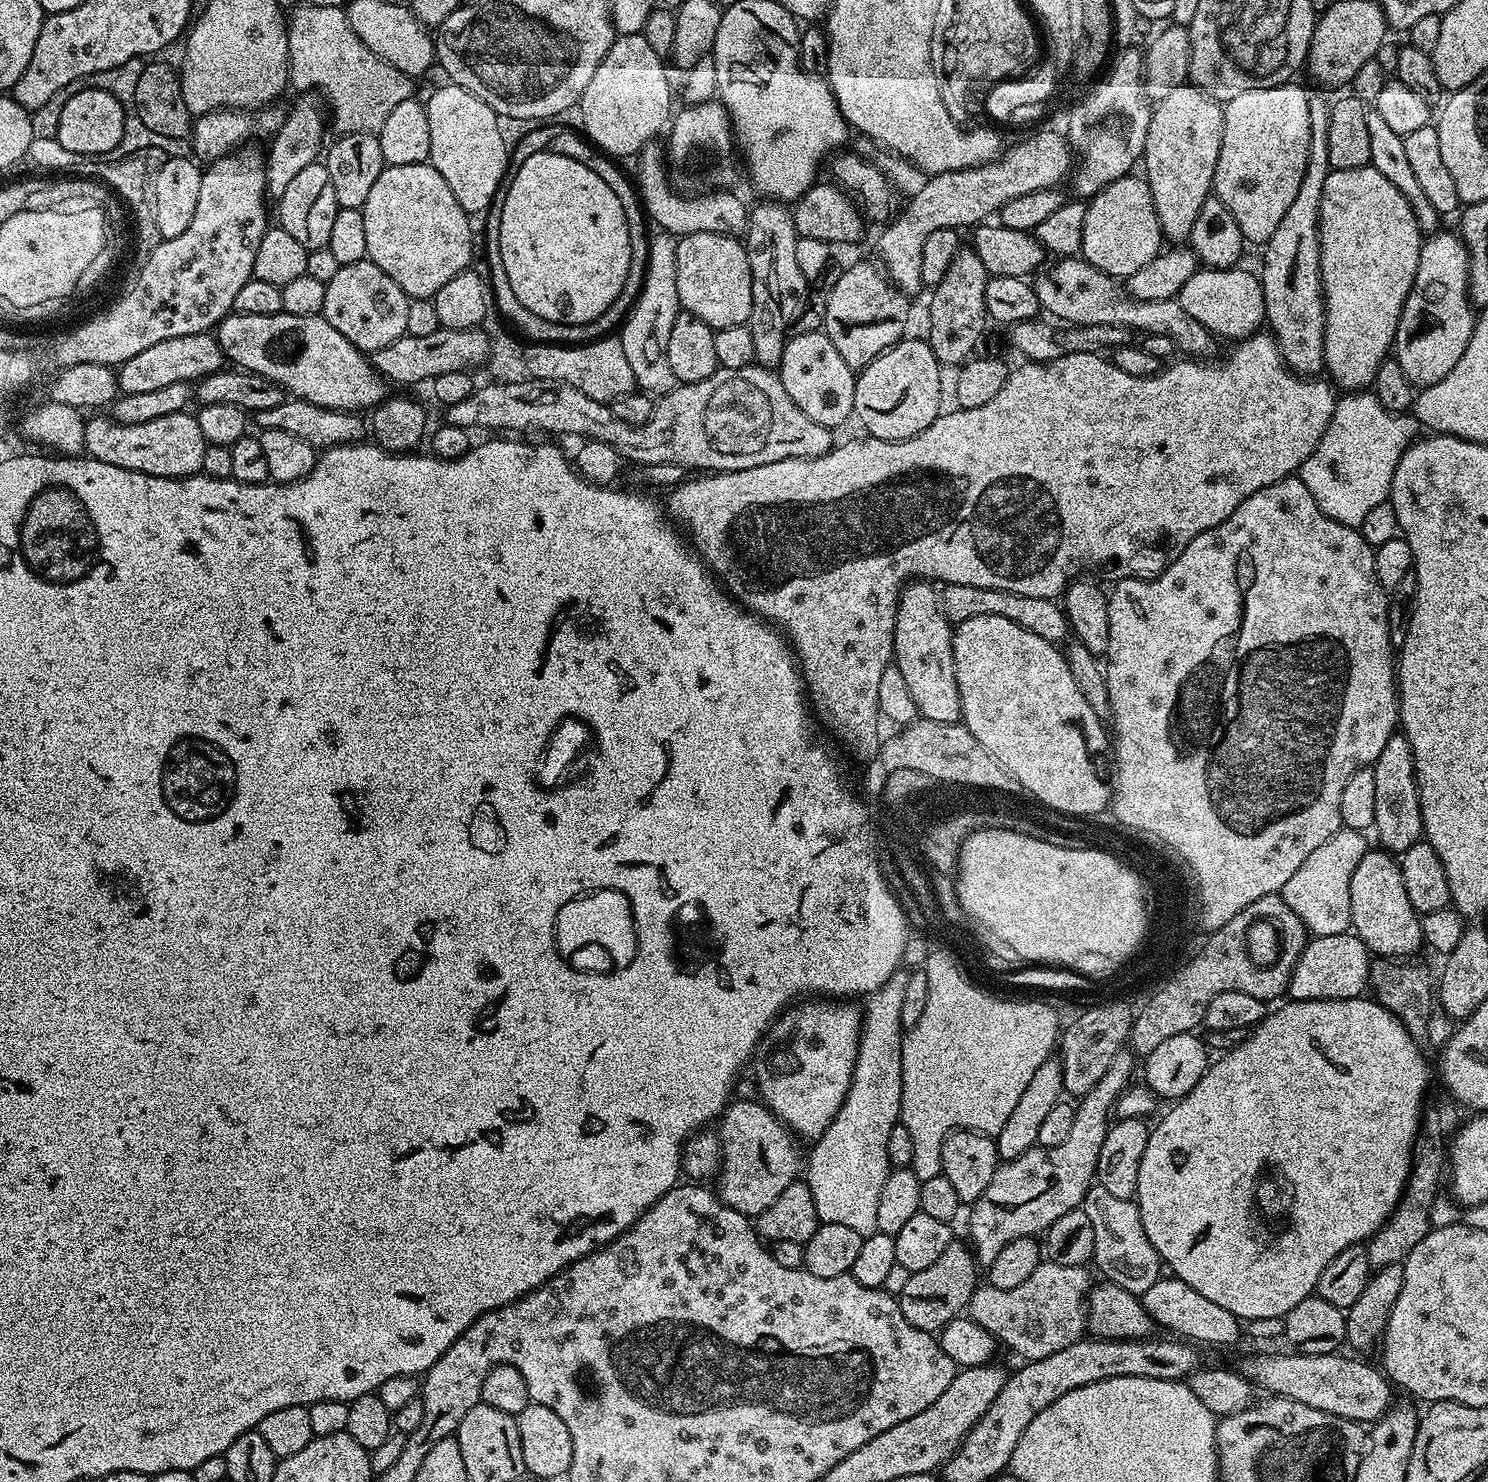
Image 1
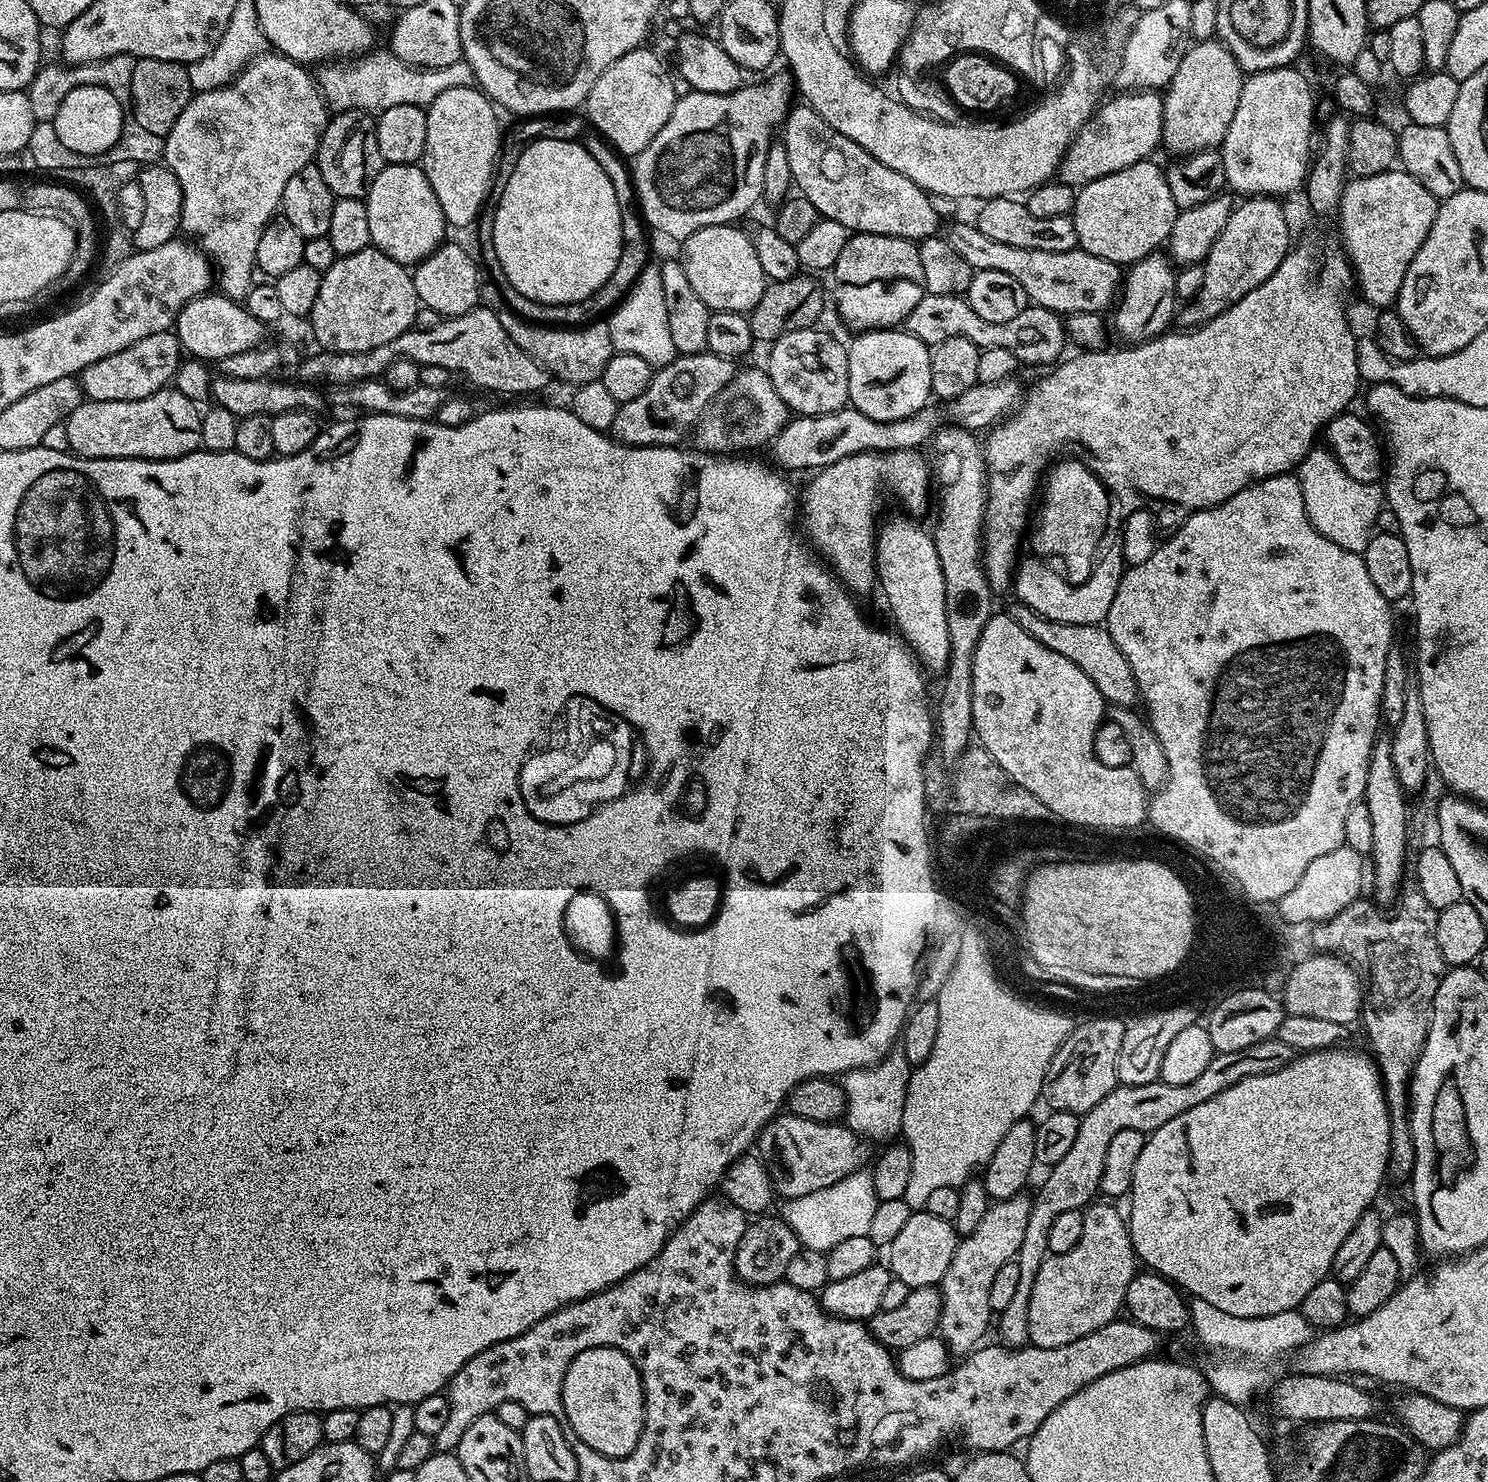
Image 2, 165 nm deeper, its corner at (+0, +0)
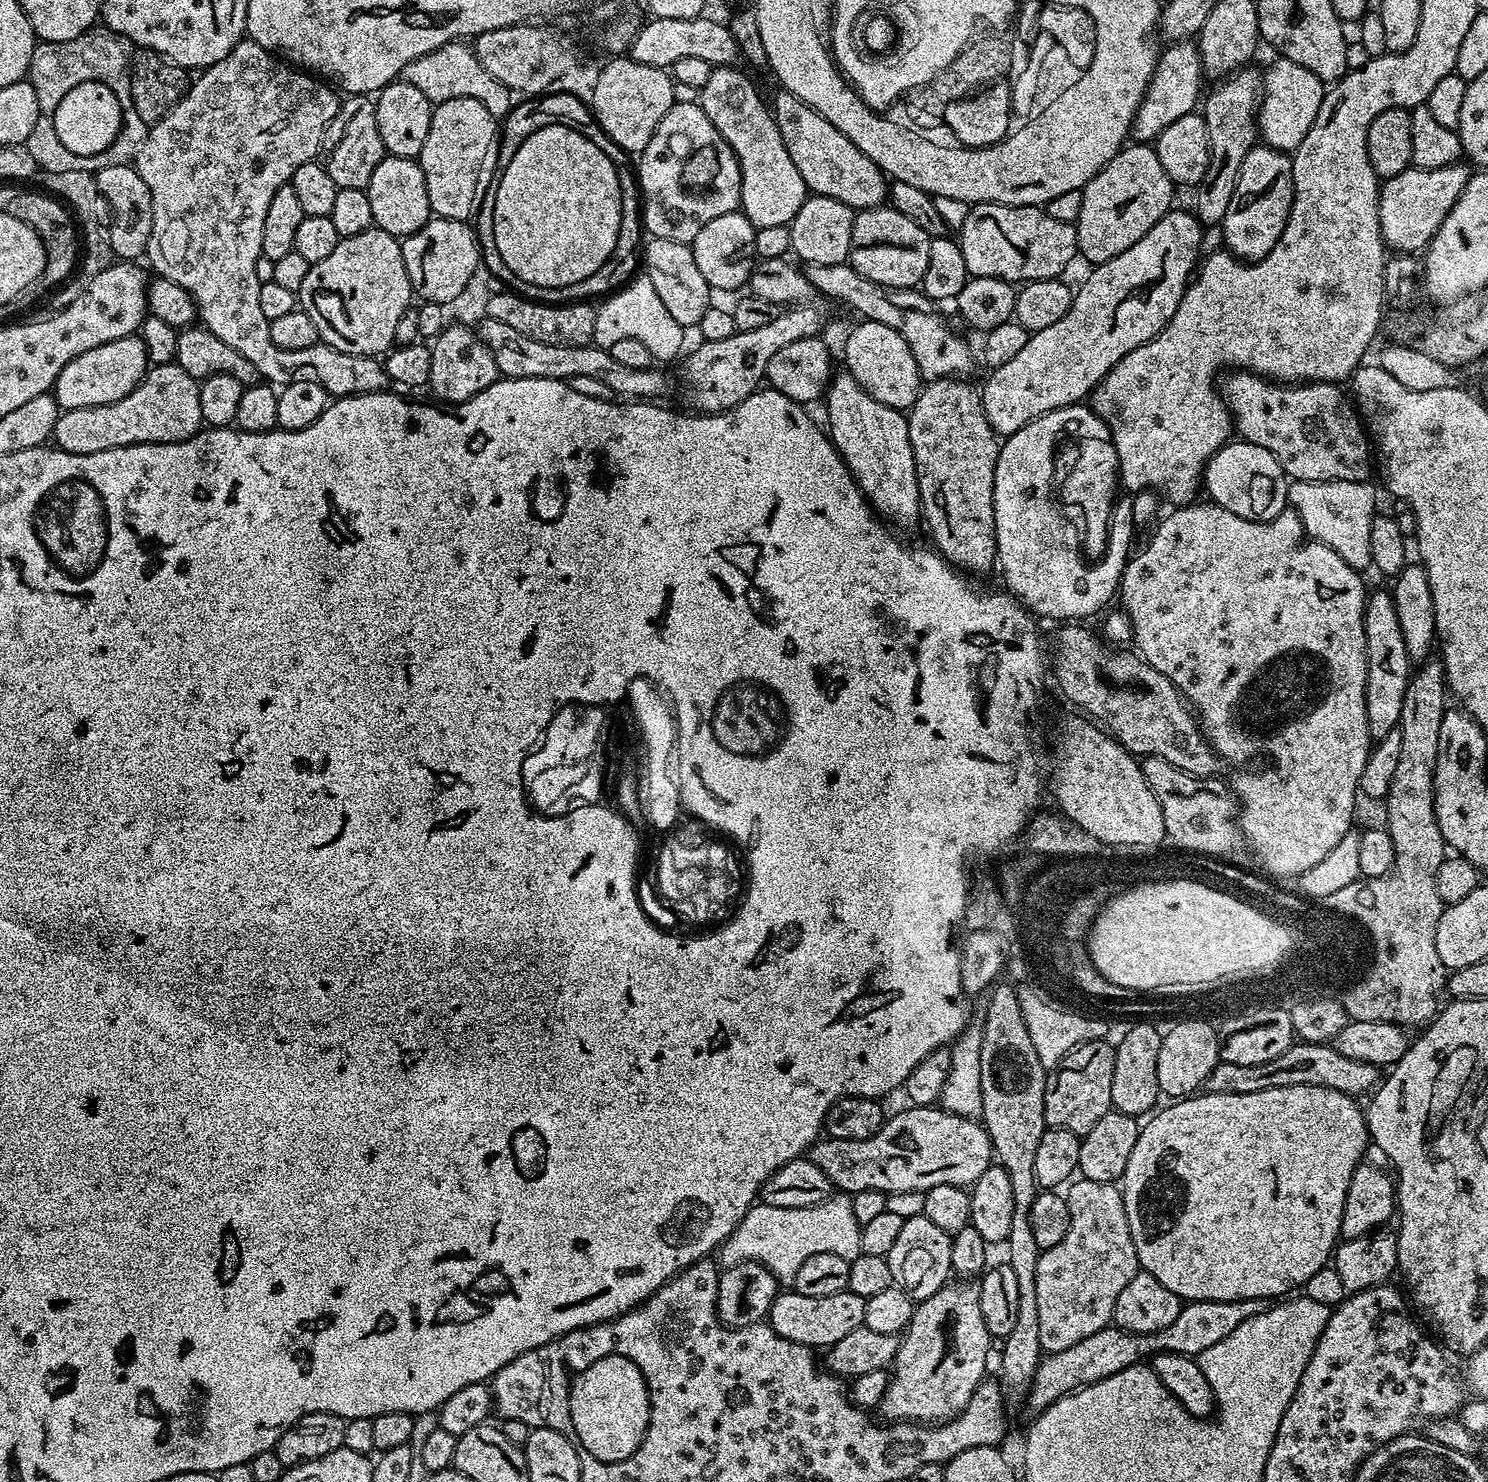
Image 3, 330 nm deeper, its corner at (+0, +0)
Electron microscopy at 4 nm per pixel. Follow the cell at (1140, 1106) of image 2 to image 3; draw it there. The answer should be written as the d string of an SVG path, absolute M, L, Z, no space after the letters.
M1293 1042L1274 1062L1262 1062L1262 1066L1234 1066L1234 1062L1221 1062L1214 1066L1210 1078L1206 1078L1204 1092L1214 1094L1250 1094L1254 1090L1274 1090L1278 1086L1322 1086L1326 1090L1338 1090L1353 1098L1371 1093L1377 1087L1382 1072L1370 1062L1354 1062L1338 1054L1331 1044L1306 1044Z

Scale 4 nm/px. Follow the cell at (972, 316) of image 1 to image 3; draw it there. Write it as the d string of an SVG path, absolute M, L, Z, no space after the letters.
M954 376L927 381L906 415L916 463L920 510L923 523L928 523L928 532L933 540L931 543L953 568L973 574L988 572L991 568L993 571L998 564L994 530L994 466L998 462L1001 441L986 418L981 389L968 383L972 382Z

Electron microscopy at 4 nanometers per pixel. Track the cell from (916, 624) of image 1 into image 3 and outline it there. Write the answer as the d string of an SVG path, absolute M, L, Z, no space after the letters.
M847 370L837 371L828 381L823 404L828 415L826 431L832 445L844 459L873 512L897 529L919 525L922 520L920 491L907 415L901 409L882 406L882 402L870 398Z

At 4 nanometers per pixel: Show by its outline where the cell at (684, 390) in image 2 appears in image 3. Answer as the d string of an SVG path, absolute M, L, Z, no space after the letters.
M810 303L801 308L786 308L776 315L774 322L766 322L766 326L758 326L758 330L736 331L730 338L700 342L700 345L692 353L689 351L683 357L683 360L685 359L684 369L680 372L680 378L684 382L684 396L688 399L689 404L687 407L696 414L715 414L728 412L746 398L750 398L750 394L757 391L767 377L770 358L774 358L774 354L778 354L778 350L782 350L782 346L790 346L790 342L798 342L802 338L811 336L820 336L823 333L824 312L816 307L815 303Z

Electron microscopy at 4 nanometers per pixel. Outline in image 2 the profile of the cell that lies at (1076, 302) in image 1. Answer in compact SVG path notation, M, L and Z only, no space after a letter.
M956 222L944 234L955 253L969 264L973 272L982 270L1002 270L1002 274L1010 274L1026 290L1029 301L1035 307L1045 308L1057 314L1070 312L1098 312L1104 308L1111 309L1122 287L1122 268L1114 262L1106 262L1106 258L1098 258L1098 254L1090 254L1079 246L1070 250L1055 252L1054 250L1030 250L1022 246L1006 246L1006 242L997 242L982 234L980 228L973 223Z

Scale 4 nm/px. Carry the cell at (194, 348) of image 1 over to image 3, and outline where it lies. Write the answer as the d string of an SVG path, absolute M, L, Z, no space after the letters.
M139 335L118 338L114 342L106 342L106 346L94 346L94 350L86 350L86 354L78 354L78 358L74 358L74 362L66 362L66 366L60 371L56 379L54 395L61 409L64 410L118 402L122 398L126 398L126 394L130 394L130 390L134 390L142 382L149 367L146 346Z

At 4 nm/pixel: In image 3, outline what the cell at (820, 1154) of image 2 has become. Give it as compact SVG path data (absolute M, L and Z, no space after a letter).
M908 1106L905 1112L896 1112L885 1119L884 1124L870 1138L862 1140L834 1140L821 1138L812 1145L810 1159L826 1178L830 1178L833 1189L844 1194L862 1190L878 1190L885 1194L897 1192L926 1193L934 1186L958 1186L968 1188L976 1184L988 1168L993 1167L994 1153L987 1130L979 1119L958 1116L944 1111L940 1106Z

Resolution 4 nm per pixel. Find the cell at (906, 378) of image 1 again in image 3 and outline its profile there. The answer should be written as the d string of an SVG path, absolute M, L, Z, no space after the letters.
M861 319L848 332L844 340L843 367L874 398L882 402L882 406L890 406L907 410L920 396L922 381L918 362L914 362L914 354L910 354L910 346L906 346L906 338L898 334L898 330L890 330L890 326L882 326L882 322Z

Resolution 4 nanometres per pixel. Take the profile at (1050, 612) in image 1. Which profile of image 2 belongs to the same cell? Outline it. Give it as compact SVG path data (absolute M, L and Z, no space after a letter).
M1016 602L1010 608L1010 615L1042 646L1054 650L1054 654L1062 654L1062 658L1070 658L1094 686L1102 694L1102 698L1109 705L1117 708L1131 708L1140 700L1138 682L1134 682L1134 670L1130 670L1130 662L1126 662L1126 654L1118 650L1114 638L1110 638L1107 627L1098 624L1075 624L1074 622L1054 622L1042 614L1038 614L1033 608L1026 607L1025 604Z

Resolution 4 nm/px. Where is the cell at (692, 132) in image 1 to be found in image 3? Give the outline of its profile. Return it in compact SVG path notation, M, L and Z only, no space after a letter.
M673 104L658 122L650 142L638 156L638 179L642 193L642 224L649 237L670 238L691 245L692 239L714 218L740 208L740 167L732 147L718 134L714 122L695 104Z

